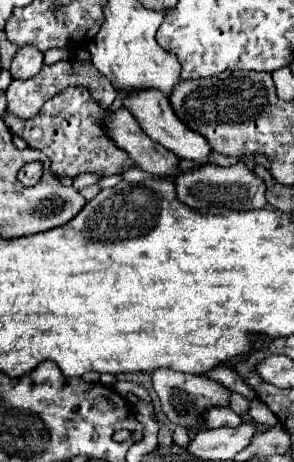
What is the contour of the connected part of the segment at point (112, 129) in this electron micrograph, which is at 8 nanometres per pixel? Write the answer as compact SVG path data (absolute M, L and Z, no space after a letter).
M115 108L109 118L105 120L105 132L113 142L125 150L137 168L151 172L155 176L177 176L177 162L179 158L163 148L161 144L153 142L137 124L137 120L129 114L127 108Z

